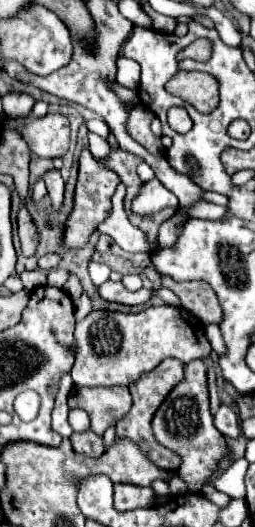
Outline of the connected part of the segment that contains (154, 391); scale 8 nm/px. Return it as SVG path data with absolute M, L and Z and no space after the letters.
M166 358L160 366L156 366L156 370L152 370L152 374L148 374L148 378L136 382L136 386L130 386L130 394L132 394L134 404L132 404L130 412L128 412L122 420L118 420L118 424L116 424L116 436L134 438L134 442L136 442L146 454L150 454L150 458L152 458L160 468L166 468L166 470L172 470L172 472L178 470L178 466L180 466L182 460L180 460L180 456L178 456L176 452L166 450L164 446L158 444L158 440L156 440L154 434L152 434L150 422L152 422L156 410L160 408L160 404L162 404L162 402L166 400L166 396L172 392L172 388L174 388L176 384L180 384L182 380L184 380L184 362L180 362L180 360L176 360L176 358Z

